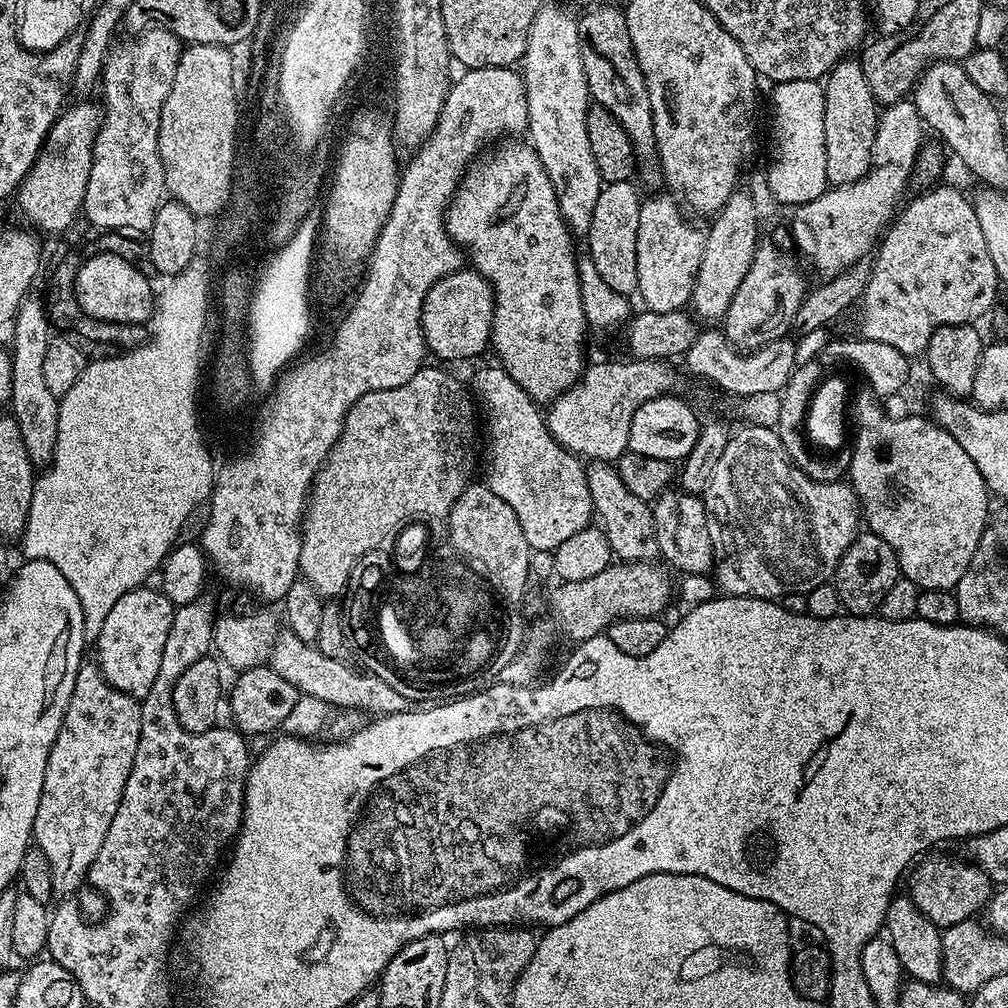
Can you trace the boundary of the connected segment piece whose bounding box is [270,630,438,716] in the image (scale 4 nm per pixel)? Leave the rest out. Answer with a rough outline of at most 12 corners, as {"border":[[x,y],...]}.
{"border":[[283,631],[270,667],[301,695],[372,716],[433,711]]}

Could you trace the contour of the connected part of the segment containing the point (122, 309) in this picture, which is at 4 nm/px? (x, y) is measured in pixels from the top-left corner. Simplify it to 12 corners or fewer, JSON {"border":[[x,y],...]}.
{"border":[[116,252],[85,259],[76,297],[90,318],[147,325],[158,304]]}

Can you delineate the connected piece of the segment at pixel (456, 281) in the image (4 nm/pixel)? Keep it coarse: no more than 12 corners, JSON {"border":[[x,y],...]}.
{"border":[[471,267],[442,277],[422,310],[440,360],[489,347],[496,295]]}

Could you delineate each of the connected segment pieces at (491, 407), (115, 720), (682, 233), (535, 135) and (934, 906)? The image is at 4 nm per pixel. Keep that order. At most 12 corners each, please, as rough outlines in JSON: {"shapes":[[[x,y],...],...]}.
{"shapes":[[[480,369],[484,482],[551,553],[593,519],[585,465]],[[81,663],[32,827],[68,898],[118,814],[140,700]],[[675,195],[638,214],[638,296],[647,311],[692,299],[705,233]],[[541,3],[522,75],[527,139],[573,233],[602,187],[580,25]],[[967,859],[911,869],[914,906],[941,930],[973,919],[992,879]]]}

